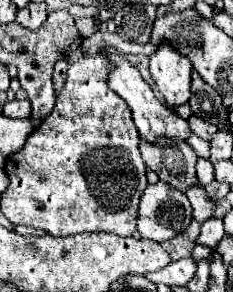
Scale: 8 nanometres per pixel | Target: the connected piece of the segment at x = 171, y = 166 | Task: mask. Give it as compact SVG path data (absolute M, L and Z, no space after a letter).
M141 139L141 155L149 169L153 169L161 181L169 183L179 191L187 191L193 185L199 185L195 175L197 155L195 151L183 141L163 139L159 143L147 143Z

